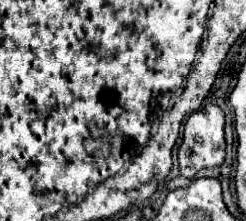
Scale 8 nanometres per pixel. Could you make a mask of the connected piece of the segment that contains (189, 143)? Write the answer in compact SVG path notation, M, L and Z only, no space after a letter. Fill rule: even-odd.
M207 104L187 118L183 142L179 146L179 172L181 172L181 176L193 180L199 170L223 164L223 160L225 160L223 126L225 126L225 118L223 118L223 112L217 104Z

